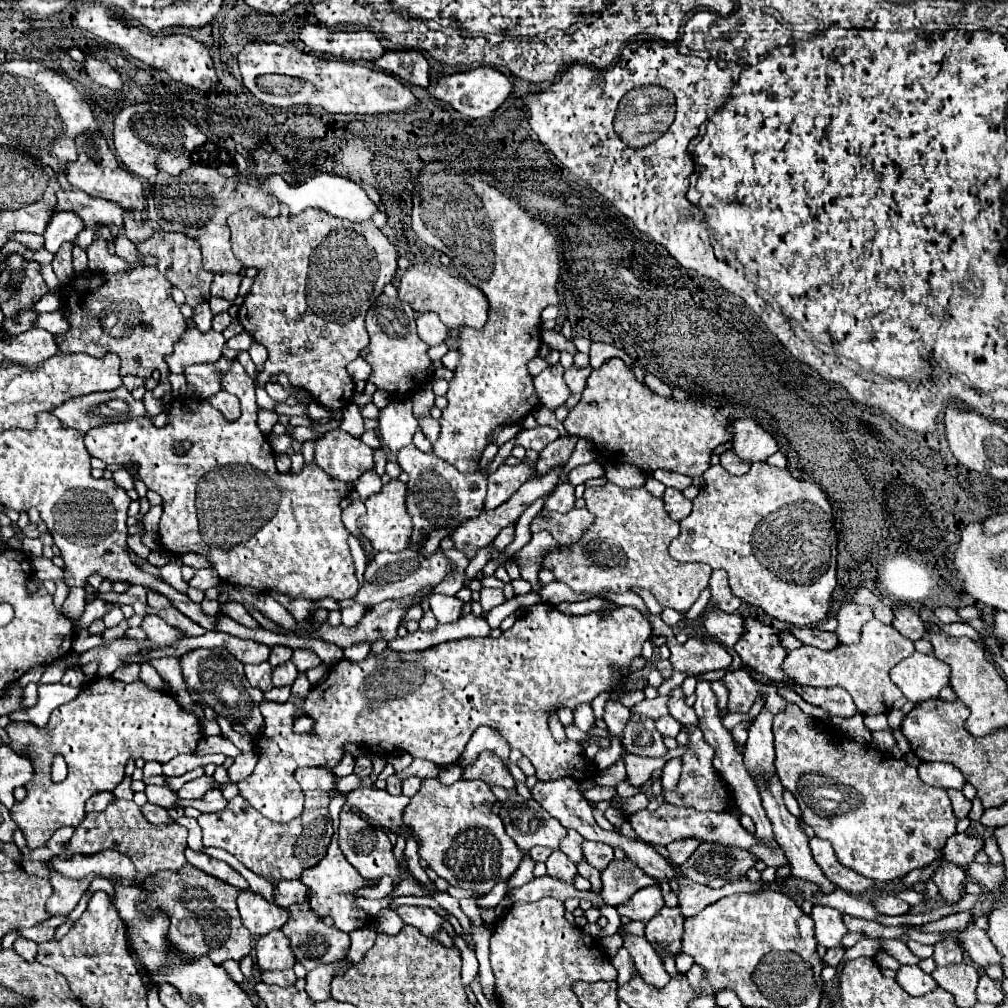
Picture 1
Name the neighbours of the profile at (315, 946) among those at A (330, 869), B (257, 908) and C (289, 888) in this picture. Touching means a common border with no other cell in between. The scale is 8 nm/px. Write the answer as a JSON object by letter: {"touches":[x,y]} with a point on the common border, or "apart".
{"A":{"touches":[313,910]},"B":{"touches":[287,920]},"C":{"touches":[297,902]}}

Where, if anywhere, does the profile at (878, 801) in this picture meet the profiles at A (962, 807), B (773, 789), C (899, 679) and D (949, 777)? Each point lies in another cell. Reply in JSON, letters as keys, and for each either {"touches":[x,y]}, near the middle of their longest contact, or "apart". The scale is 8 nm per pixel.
{"A":{"touches":[951,805]},"B":{"touches":[780,782]},"C":"apart","D":{"touches":[927,782]}}

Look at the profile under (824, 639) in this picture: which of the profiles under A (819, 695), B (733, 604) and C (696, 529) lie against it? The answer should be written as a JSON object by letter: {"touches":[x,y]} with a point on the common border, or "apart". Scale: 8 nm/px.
{"A":"apart","B":"apart","C":{"touches":[802,626]}}

